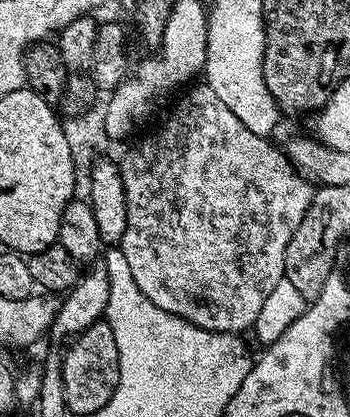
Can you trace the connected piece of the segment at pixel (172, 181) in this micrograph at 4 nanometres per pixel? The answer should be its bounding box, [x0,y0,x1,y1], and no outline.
[119,86,316,334]

